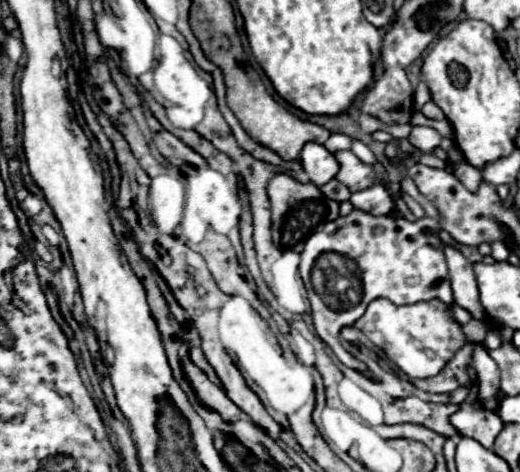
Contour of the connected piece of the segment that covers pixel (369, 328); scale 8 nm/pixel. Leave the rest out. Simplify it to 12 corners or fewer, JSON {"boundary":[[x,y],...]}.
{"boundary":[[374,299],[358,327],[406,375],[438,375],[466,343],[438,299]]}

